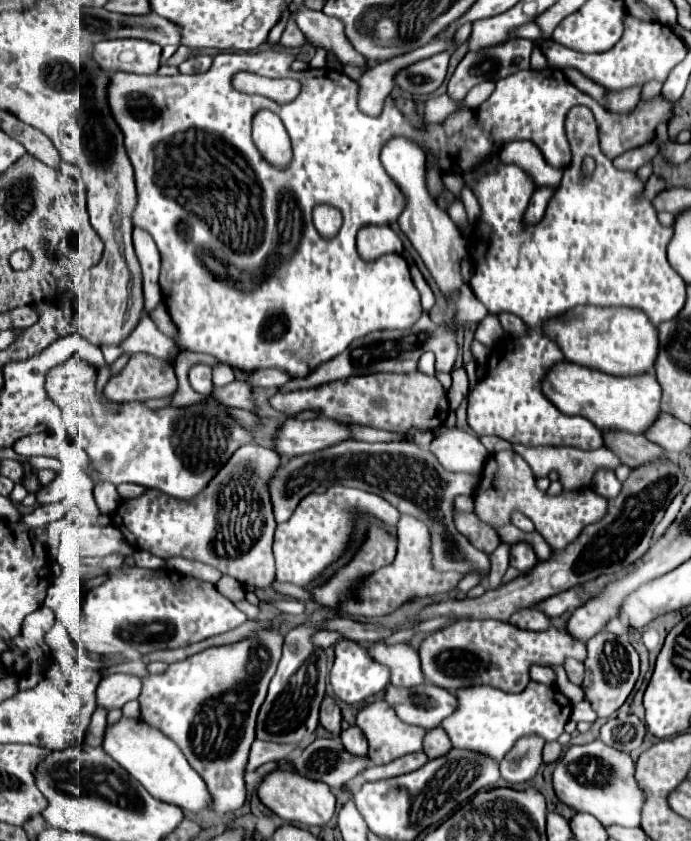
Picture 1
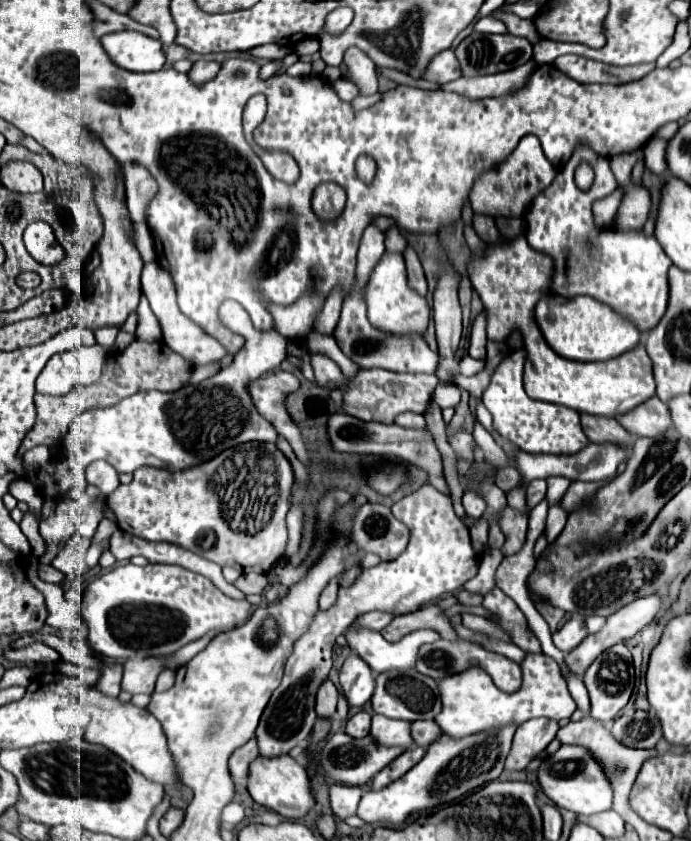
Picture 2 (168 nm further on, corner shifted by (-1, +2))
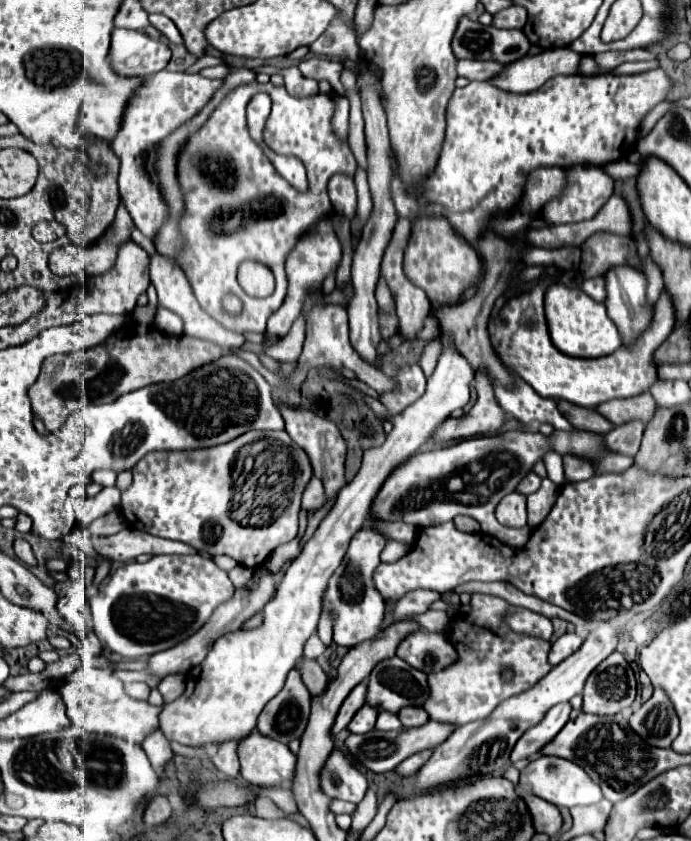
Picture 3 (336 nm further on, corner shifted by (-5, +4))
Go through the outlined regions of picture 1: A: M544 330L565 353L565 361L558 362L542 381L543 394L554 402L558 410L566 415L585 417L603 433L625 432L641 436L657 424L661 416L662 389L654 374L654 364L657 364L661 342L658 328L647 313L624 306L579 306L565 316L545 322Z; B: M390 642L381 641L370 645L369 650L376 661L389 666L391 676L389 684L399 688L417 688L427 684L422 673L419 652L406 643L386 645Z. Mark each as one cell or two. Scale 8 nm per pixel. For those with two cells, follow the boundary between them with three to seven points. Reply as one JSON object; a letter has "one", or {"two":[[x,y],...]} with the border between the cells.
{"A":{"two":[[565,361],[577,362],[613,375],[653,373]]},"B":"one"}

